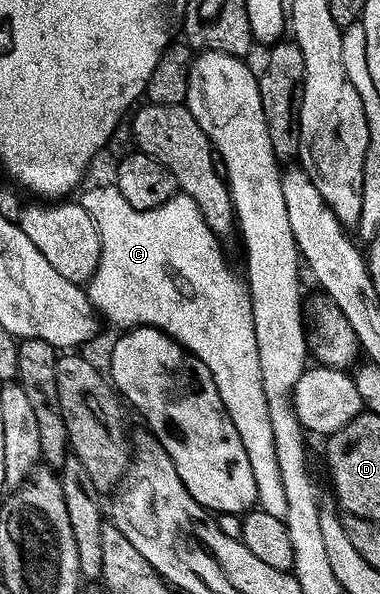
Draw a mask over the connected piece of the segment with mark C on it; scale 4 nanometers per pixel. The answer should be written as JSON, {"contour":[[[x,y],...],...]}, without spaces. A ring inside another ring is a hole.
{"contour":[[[116,186],[89,188],[79,202],[95,222],[101,239],[101,257],[93,277],[87,284],[87,295],[102,321],[110,320],[117,330],[130,328],[158,328],[182,348],[199,358],[215,378],[219,398],[235,422],[235,430],[247,450],[251,471],[255,474],[255,490],[260,511],[284,517],[287,494],[283,492],[283,478],[279,476],[279,462],[275,458],[275,434],[271,434],[271,418],[263,378],[259,370],[259,350],[255,342],[255,322],[249,301],[246,281],[229,269],[225,261],[222,241],[207,226],[199,206],[189,196],[175,194],[167,202],[151,210],[135,210],[127,206]]]}

